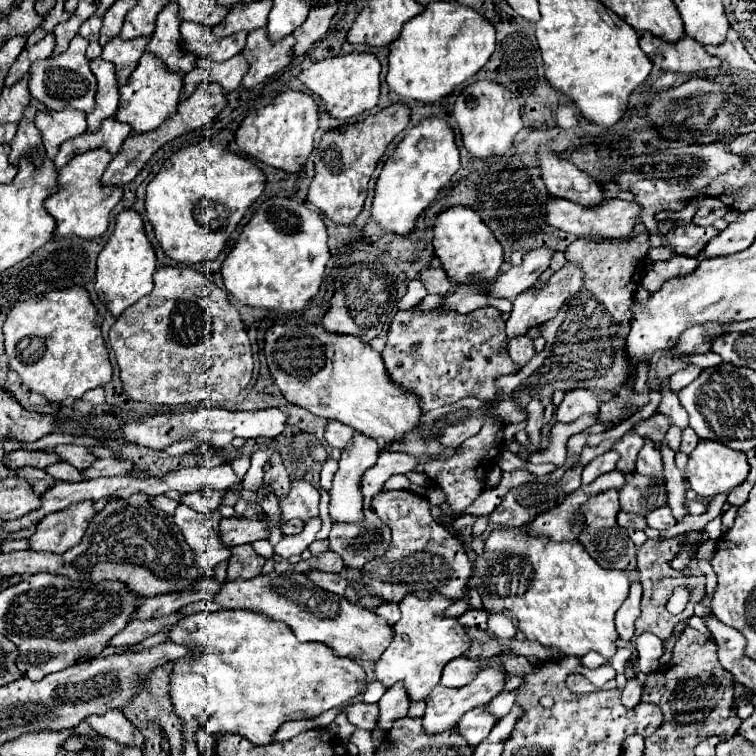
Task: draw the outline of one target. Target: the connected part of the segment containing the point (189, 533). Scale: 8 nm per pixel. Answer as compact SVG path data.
M178 505L174 523L194 551L196 565L200 565L204 571L212 571L220 561L230 559L230 549L218 541L216 533L212 533L212 527L204 513L198 513L186 505Z

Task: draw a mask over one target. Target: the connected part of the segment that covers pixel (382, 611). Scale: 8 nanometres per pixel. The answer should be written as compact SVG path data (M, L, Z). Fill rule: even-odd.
M382 603L378 609L376 609L376 615L386 619L390 625L394 625L398 619L400 619L400 609L396 603Z

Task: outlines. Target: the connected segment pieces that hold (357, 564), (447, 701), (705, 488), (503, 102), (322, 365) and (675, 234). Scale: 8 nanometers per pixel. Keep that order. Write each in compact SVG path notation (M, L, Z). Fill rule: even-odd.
M364 507L364 521L362 523L354 523L354 525L348 525L348 527L332 525L328 541L330 541L330 549L336 551L344 559L346 567L360 571L360 569L364 569L364 565L370 559L376 559L376 557L380 557L380 555L384 555L388 551L390 529L388 529L386 523L382 523L378 519L378 515L374 515L374 511L370 507Z
M490 667L490 669L482 669L472 683L468 683L460 689L448 689L448 687L442 687L442 685L434 687L432 693L426 699L426 713L422 717L422 727L424 727L426 735L436 735L436 733L452 729L466 711L488 703L496 693L500 693L502 687L504 687L504 679L506 679L504 671Z
M700 441L698 447L690 453L690 461L686 467L686 481L690 489L694 489L700 497L714 497L720 493L728 493L740 483L744 483L750 467L746 461L746 455L742 451L734 451L724 447L716 441Z
M476 81L468 85L454 103L454 117L460 127L462 143L470 157L474 159L490 159L490 157L502 157L508 155L508 151L514 145L516 135L522 129L522 117L520 117L520 105L514 99L514 95L492 81Z
M284 323L284 325L274 325L266 331L264 353L272 379L288 403L300 405L318 417L340 421L386 445L400 443L406 437L406 433L420 427L420 417L424 413L420 397L410 391L404 391L404 387L398 387L388 375L382 355L376 353L370 345L364 345L356 337L332 335L324 327L310 323L304 325Z
M686 223L686 225L674 225L664 235L664 239L668 241L668 247L674 253L696 257L704 249L704 245L716 235L718 235L718 231L712 225L700 227L700 225L694 225L694 223Z

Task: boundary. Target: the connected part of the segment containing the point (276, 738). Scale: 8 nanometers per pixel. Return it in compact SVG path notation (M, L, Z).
M298 720L284 723L272 737L272 743L283 742L295 737L301 732L316 729L310 720Z

